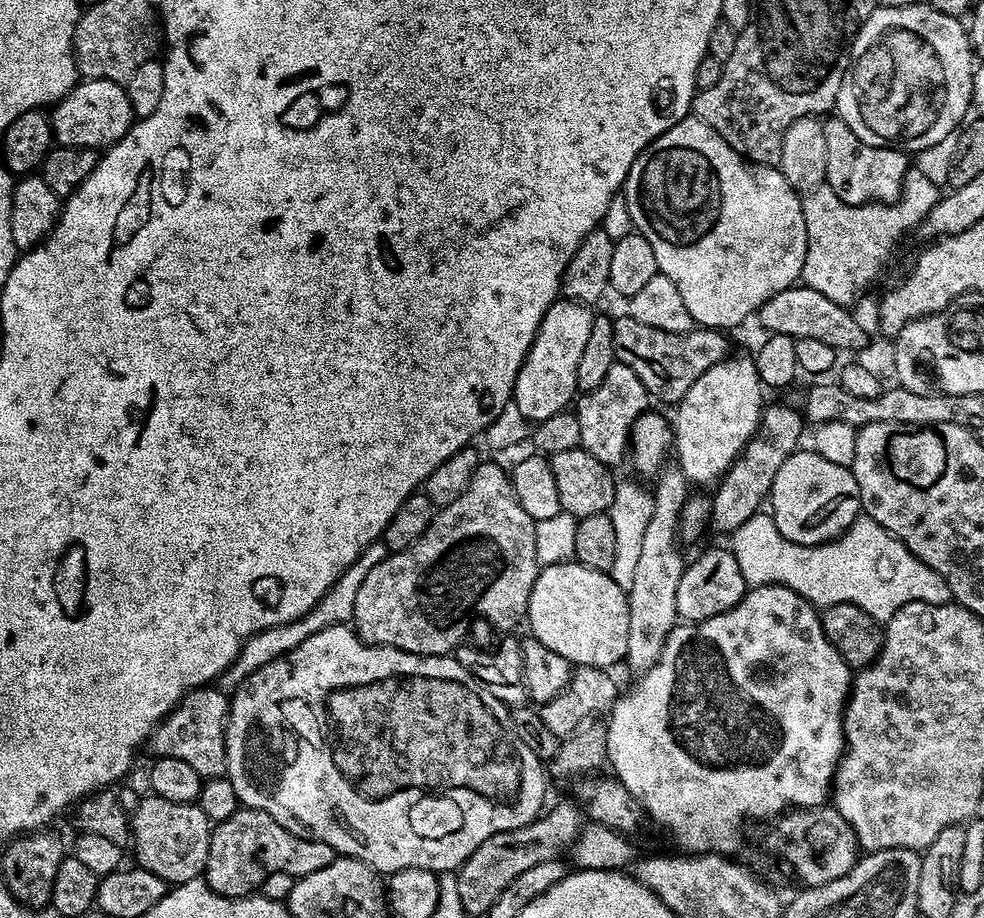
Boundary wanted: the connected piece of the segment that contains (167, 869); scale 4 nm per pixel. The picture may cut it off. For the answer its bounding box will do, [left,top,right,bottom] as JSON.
[130,794,214,886]

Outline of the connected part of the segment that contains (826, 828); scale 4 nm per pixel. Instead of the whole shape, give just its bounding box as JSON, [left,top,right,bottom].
[764,806,862,888]

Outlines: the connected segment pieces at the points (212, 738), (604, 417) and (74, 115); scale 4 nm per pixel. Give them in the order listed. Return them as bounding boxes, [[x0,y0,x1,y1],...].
[[146,686,229,778],[574,362,650,466],[50,79,134,150]]

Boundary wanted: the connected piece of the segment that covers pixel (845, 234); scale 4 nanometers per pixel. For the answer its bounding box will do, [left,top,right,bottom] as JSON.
[800,166,942,306]

